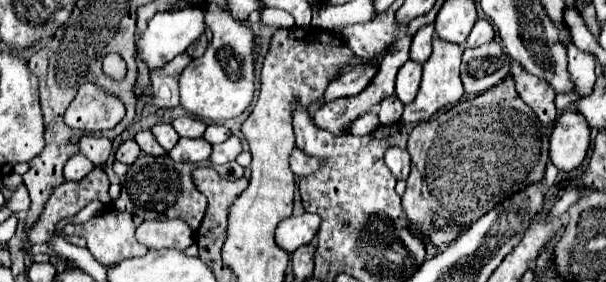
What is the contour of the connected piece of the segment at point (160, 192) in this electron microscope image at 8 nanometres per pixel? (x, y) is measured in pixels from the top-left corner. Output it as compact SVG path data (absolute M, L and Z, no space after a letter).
M140 154L140 158L128 166L126 180L122 184L122 194L114 202L114 208L120 212L130 212L140 216L142 220L156 220L156 218L180 218L192 230L198 230L204 212L206 212L206 196L194 186L192 170L196 164L180 164L174 162L170 156L148 156Z

